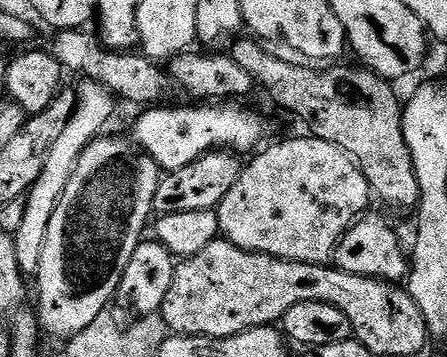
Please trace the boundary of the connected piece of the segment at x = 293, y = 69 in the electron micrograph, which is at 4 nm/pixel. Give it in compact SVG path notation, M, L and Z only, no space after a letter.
M236 40L233 56L245 71L249 71L256 86L260 90L263 88L281 108L311 121L310 132L314 136L346 151L362 169L378 200L380 197L387 205L414 210L419 203L418 181L403 134L404 106L391 90L392 82L378 77L366 67L354 69L351 65L339 65L343 63L308 67L278 61L269 50L259 46L262 44L258 40L250 40Z

